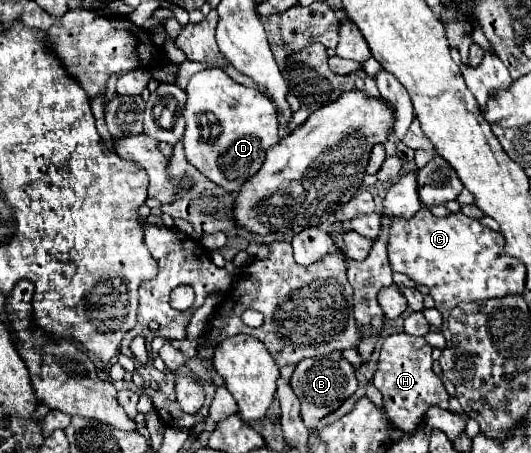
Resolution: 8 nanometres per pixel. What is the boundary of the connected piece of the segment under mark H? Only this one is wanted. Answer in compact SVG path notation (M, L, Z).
M393 334L387 336L383 342L373 384L383 394L383 402L389 418L403 432L415 430L417 422L425 420L425 414L431 406L449 410L449 394L443 382L431 370L433 364L431 352L433 348L427 344L425 338L417 338L409 334Z

